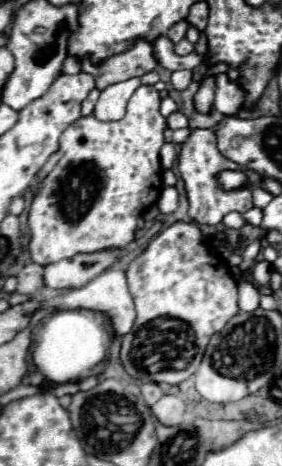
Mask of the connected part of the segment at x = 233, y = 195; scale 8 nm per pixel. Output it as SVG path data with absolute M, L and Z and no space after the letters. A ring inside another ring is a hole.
M211 129L191 131L189 139L183 143L181 153L179 153L179 173L185 181L185 191L187 192L187 199L189 199L188 214L192 221L195 220L199 225L217 225L217 223L221 223L221 219L229 211L245 213L247 209L253 207L249 189L237 189L237 191L219 189L215 177L223 169L239 169L239 165L233 161L227 161L219 153L217 141L215 141L215 131L211 131Z

